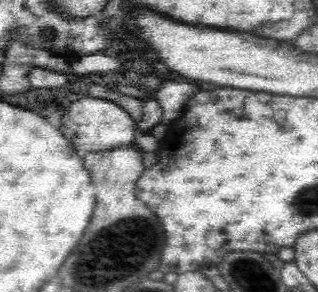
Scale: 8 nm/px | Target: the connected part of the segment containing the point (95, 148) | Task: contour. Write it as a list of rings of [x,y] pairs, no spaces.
[[[86,96],[83,100],[62,109],[56,130],[70,144],[75,156],[101,154],[104,151],[134,145],[135,122],[121,107],[109,100]]]

